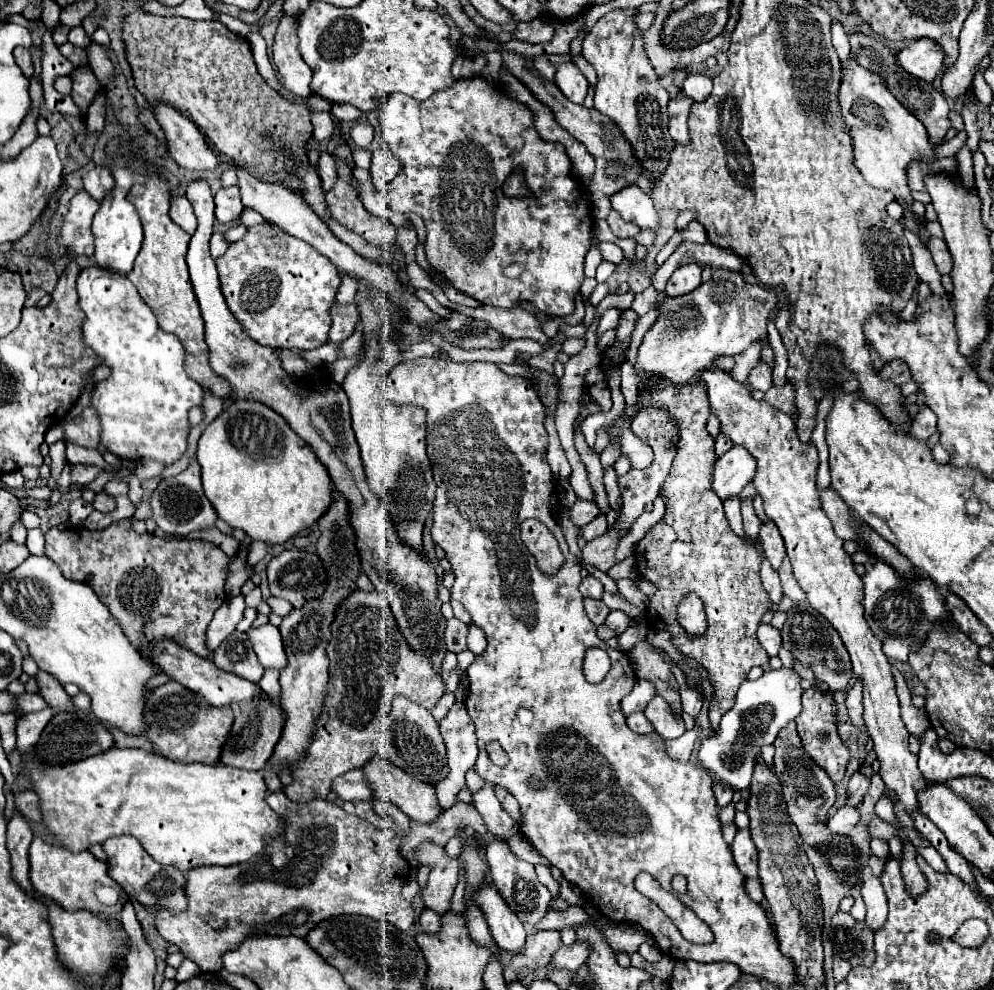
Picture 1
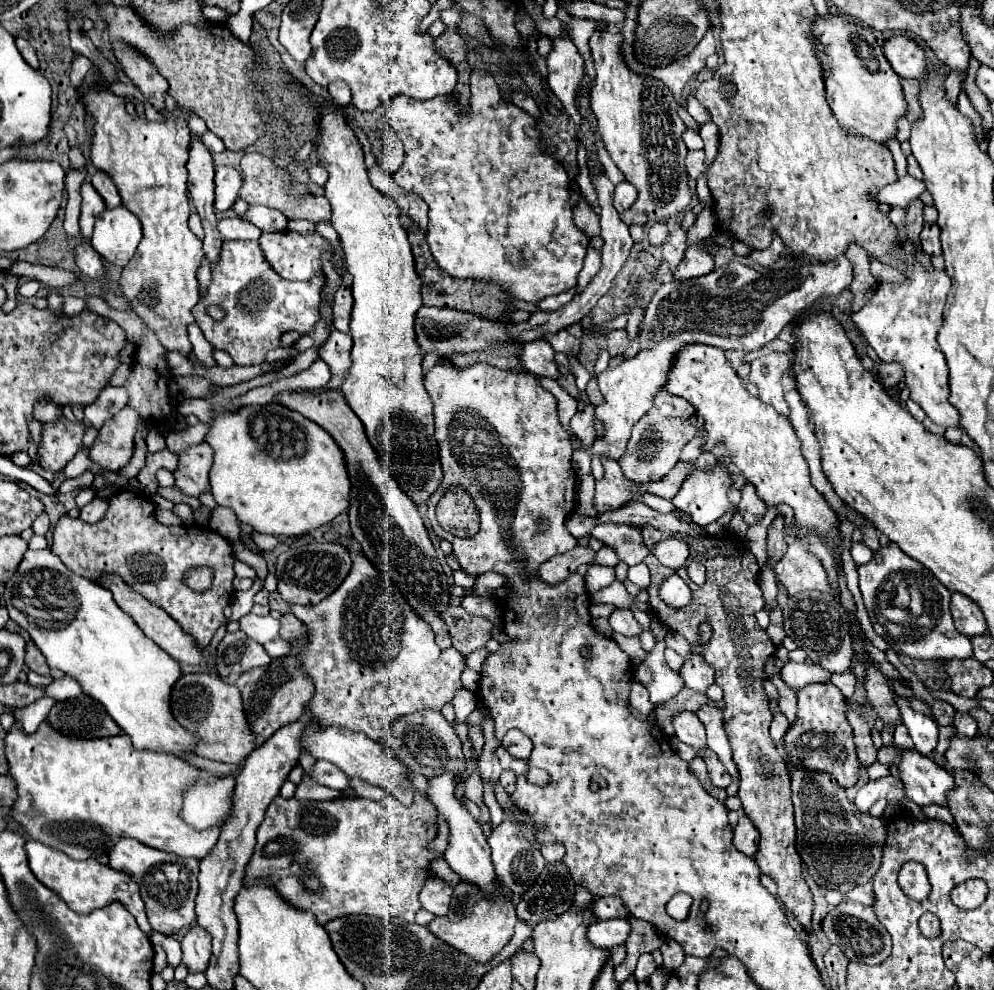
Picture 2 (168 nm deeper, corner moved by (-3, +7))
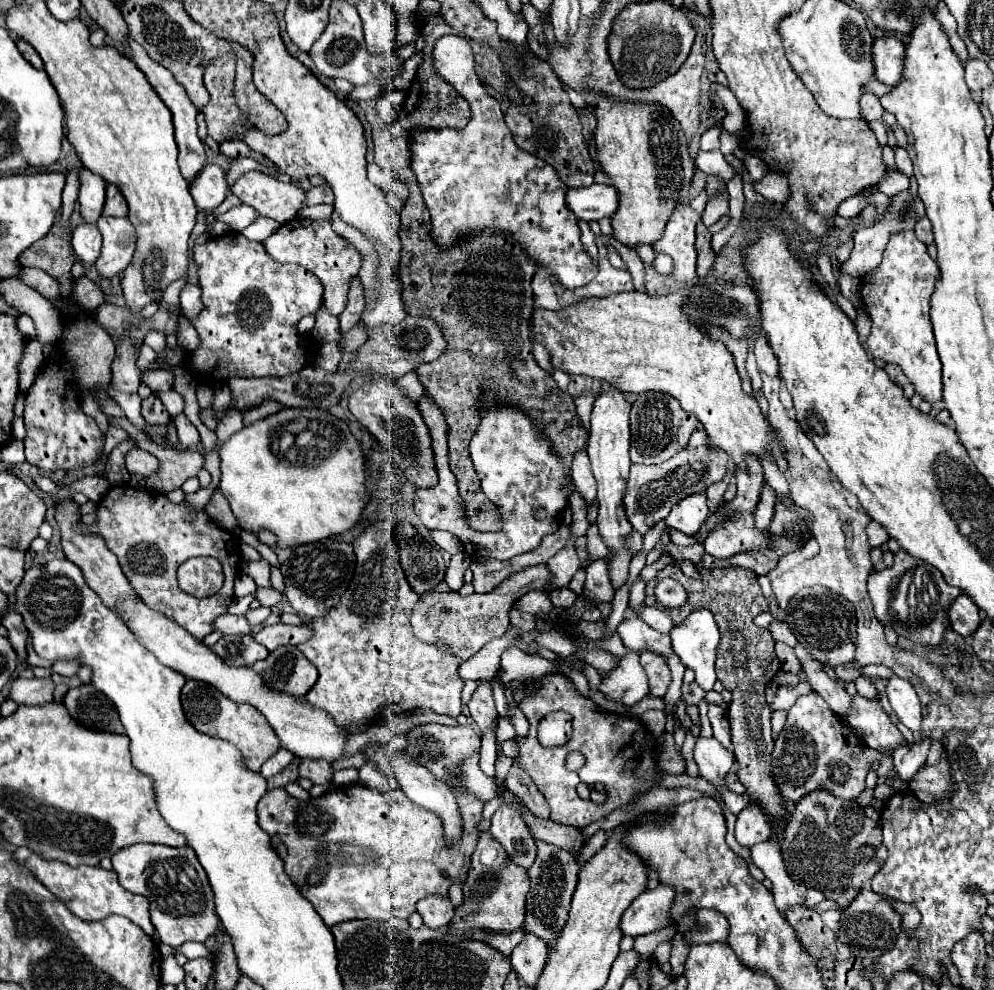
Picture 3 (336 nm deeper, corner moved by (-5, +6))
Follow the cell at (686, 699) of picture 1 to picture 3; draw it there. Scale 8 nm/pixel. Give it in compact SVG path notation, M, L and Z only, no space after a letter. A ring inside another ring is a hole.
M697 609L681 625L671 629L671 645L681 663L695 671L695 681L703 691L711 691L715 675L715 651L719 629L707 609Z

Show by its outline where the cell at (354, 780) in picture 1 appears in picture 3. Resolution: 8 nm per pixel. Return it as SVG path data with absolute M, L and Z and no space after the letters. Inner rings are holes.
M301 759L299 775L309 779L313 785L325 785L333 781L333 767L329 761L323 759Z

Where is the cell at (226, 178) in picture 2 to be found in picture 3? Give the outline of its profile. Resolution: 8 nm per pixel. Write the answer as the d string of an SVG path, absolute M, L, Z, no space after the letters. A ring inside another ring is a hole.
M207 165L201 175L191 183L191 195L195 205L203 211L217 209L229 193L227 171L219 165Z

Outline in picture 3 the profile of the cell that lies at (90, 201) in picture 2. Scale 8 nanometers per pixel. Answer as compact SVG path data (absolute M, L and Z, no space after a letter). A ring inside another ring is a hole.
M85 167L79 171L79 181L81 181L81 189L79 189L81 219L83 223L95 223L103 213L107 183Z

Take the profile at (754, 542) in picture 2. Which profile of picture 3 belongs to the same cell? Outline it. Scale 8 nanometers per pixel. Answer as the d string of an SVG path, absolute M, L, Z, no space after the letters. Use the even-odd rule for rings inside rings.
M763 485L763 489L761 489L761 501L759 501L759 507L755 511L755 527L769 529L771 519L775 515L775 503L777 503L775 491L769 485Z

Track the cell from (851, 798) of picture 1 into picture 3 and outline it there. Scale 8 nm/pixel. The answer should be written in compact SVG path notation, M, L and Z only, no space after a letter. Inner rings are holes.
M801 645L795 647L795 655L797 655L797 659L801 661L803 671L807 673L807 681L811 683L813 691L819 693L819 695L827 701L827 705L829 705L839 717L845 719L847 713L849 713L849 709L851 709L851 695L849 695L845 689L841 689L833 679L829 679L829 677L825 675L825 671L823 671L821 663L815 661Z

